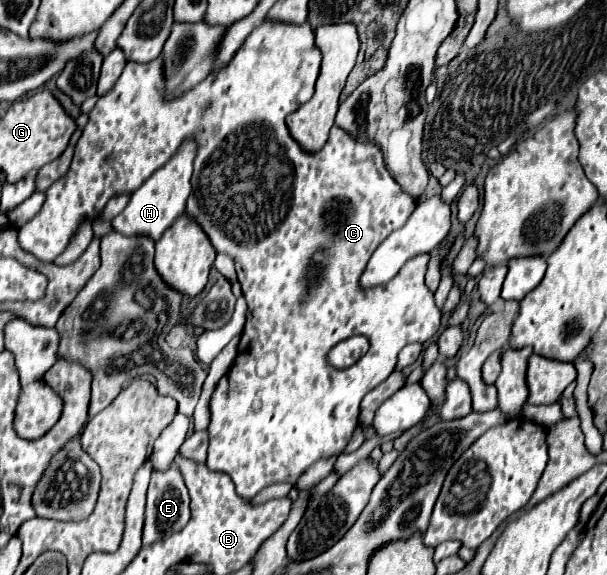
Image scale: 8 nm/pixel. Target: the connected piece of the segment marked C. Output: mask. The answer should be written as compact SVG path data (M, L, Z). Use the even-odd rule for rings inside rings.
M264 21L262 25L258 25L248 39L242 43L242 49L234 53L234 57L220 69L212 71L206 79L202 79L194 89L186 91L184 95L180 95L178 99L166 99L164 95L164 87L166 87L166 73L164 73L164 55L160 55L158 59L150 61L150 63L134 63L128 61L120 79L116 81L116 85L98 99L98 103L94 105L94 109L88 115L88 123L82 131L82 137L76 143L74 149L74 159L70 165L70 171L60 177L58 181L54 181L50 185L50 189L46 191L46 201L42 205L42 209L22 227L18 227L18 243L24 251L32 253L36 259L44 261L44 263L52 263L72 241L72 237L78 233L78 229L86 223L86 221L94 221L94 217L104 209L104 203L108 203L112 197L118 195L132 195L156 169L160 169L164 163L168 163L174 153L180 149L180 145L186 139L192 139L196 143L196 159L194 159L194 177L192 177L192 193L188 197L188 205L186 205L186 213L188 217L192 217L202 231L208 235L208 239L212 241L214 249L218 253L226 253L234 259L236 263L236 273L238 273L238 281L242 285L242 293L244 299L248 303L248 319L244 325L244 333L240 337L238 343L238 355L234 365L230 367L230 371L218 381L212 399L210 399L210 425L208 425L208 435L210 435L210 447L208 447L208 469L212 471L224 471L232 477L234 485L236 485L236 493L250 501L256 493L260 493L264 487L274 485L274 483L296 483L296 479L316 461L320 459L328 459L328 457L338 457L344 447L348 445L354 429L358 427L358 415L360 415L360 401L364 399L364 395L368 391L372 391L374 387L378 387L382 381L386 381L390 377L390 373L396 369L398 363L398 353L404 345L408 343L424 343L428 339L434 337L434 333L440 327L440 317L442 311L436 307L434 303L434 293L424 285L424 273L426 273L426 263L430 259L430 255L418 255L408 261L400 275L396 275L396 283L388 283L384 287L372 287L372 289L360 289L358 279L362 275L362 271L366 269L368 259L372 257L372 253L376 251L376 247L396 229L400 229L408 217L412 215L412 211L416 209L416 201L404 193L400 189L400 185L394 183L394 177L388 173L382 153L376 145L372 143L358 143L356 139L352 139L344 129L334 127L330 131L330 137L324 145L322 151L318 153L306 153L298 147L298 143L290 137L288 127L286 127L286 115L294 113L302 103L308 101L308 97L314 93L314 83L320 71L320 51L314 45L314 33L308 27L308 23L304 25L286 25L286 23L272 23L272 21ZM350 335L366 335L370 339L370 349L352 367L348 369L334 369L326 363L326 351L330 351L332 345L336 345L340 339L348 339Z

